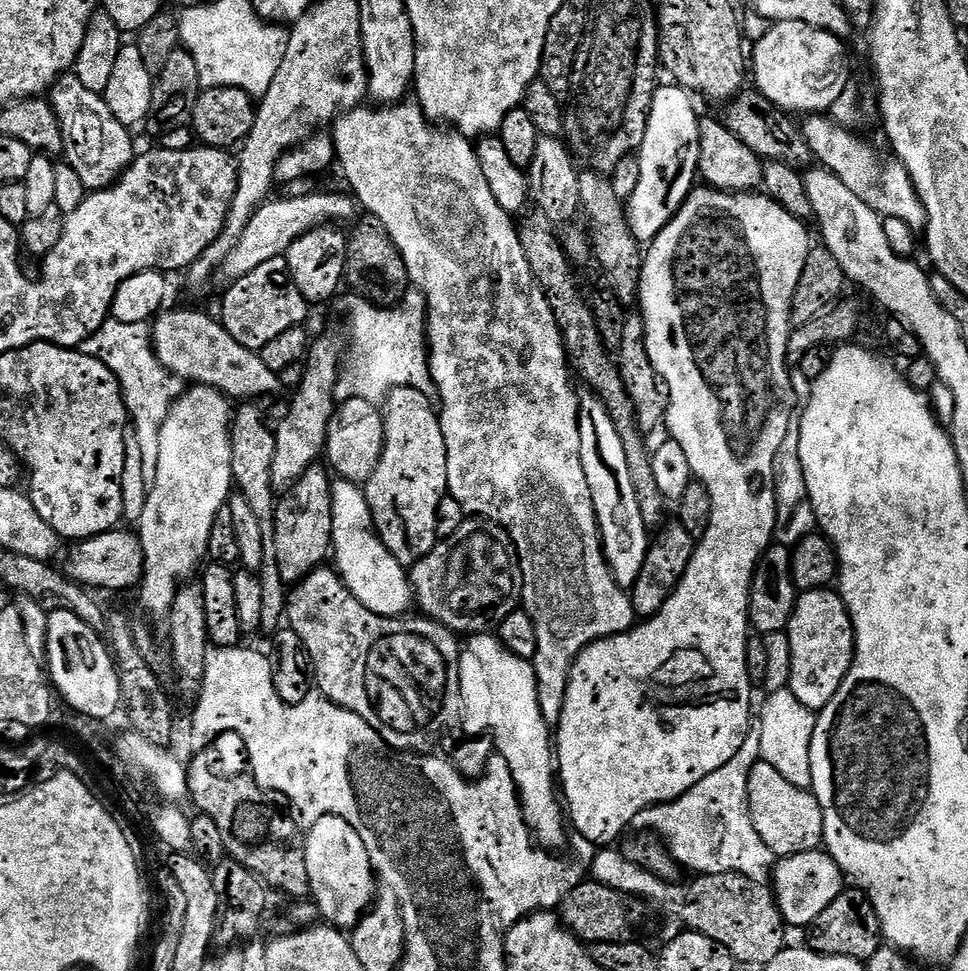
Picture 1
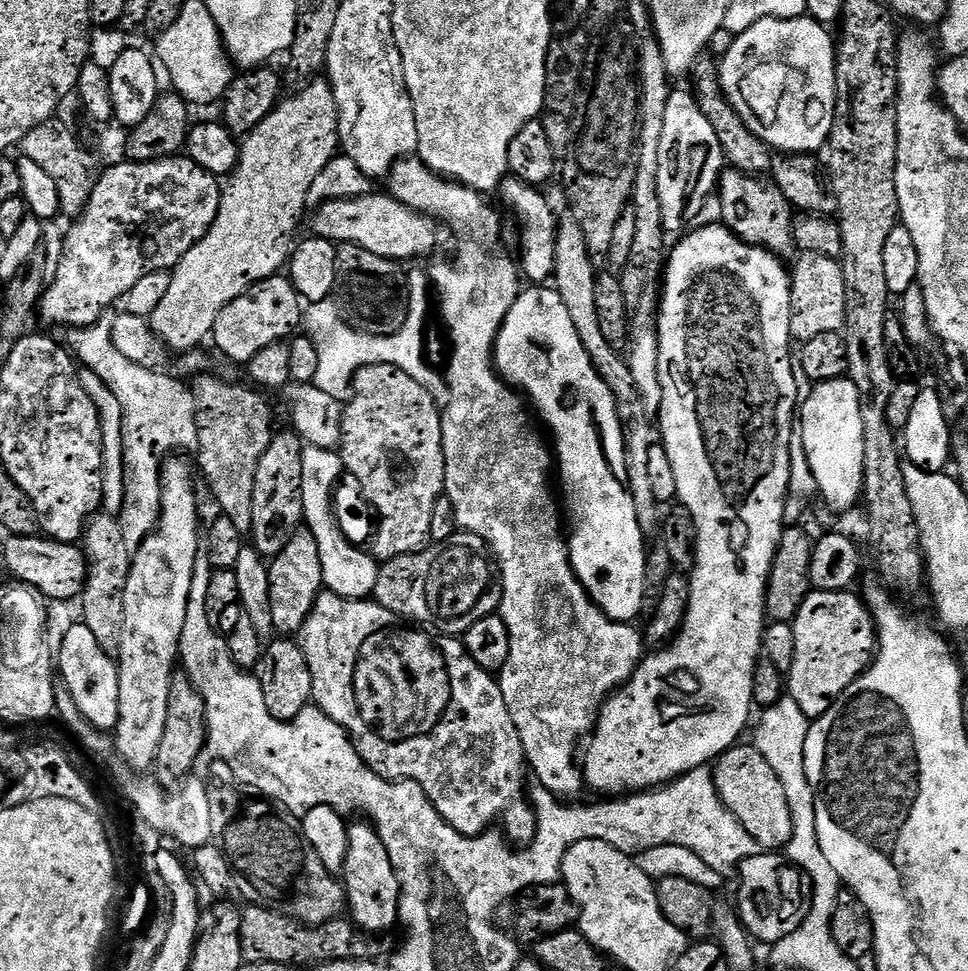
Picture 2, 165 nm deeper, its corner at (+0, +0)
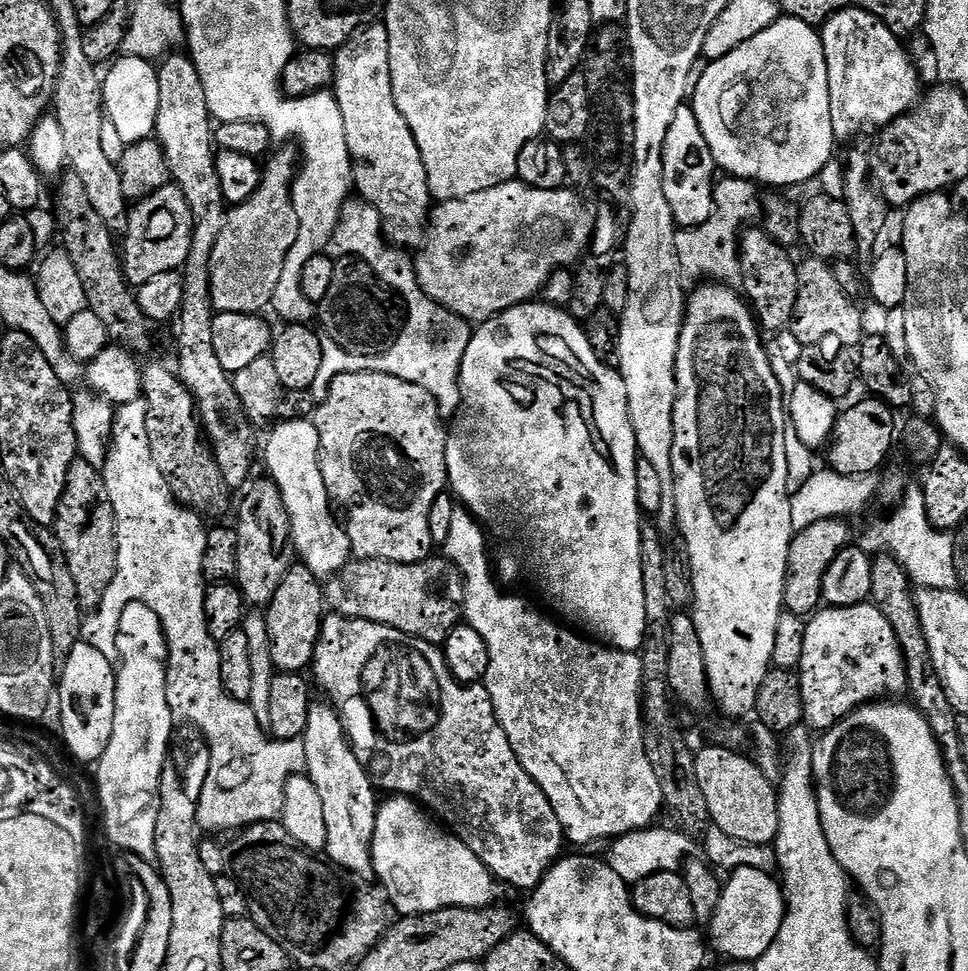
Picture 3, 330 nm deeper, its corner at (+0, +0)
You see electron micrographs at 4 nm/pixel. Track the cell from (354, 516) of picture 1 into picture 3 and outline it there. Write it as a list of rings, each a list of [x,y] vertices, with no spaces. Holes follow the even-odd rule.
[[[311,419],[280,422],[268,434],[268,441],[262,444],[262,464],[264,460],[268,467],[267,475],[278,486],[282,502],[286,502],[292,527],[291,547],[295,555],[296,552],[300,555],[297,556],[299,563],[306,565],[315,576],[334,576],[350,563],[353,554],[347,531],[341,521],[339,524],[332,517],[333,505],[326,490],[326,482],[322,482],[315,423]]]

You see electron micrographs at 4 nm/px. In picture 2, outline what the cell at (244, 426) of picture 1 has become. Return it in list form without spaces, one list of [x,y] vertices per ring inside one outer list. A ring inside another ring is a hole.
[[[201,374],[190,384],[198,426],[194,444],[200,447],[198,472],[204,475],[220,507],[219,515],[230,518],[240,533],[248,534],[254,522],[254,474],[258,474],[258,462],[262,462],[262,454],[266,454],[274,435],[273,409],[259,391],[239,388],[228,380],[208,375]]]

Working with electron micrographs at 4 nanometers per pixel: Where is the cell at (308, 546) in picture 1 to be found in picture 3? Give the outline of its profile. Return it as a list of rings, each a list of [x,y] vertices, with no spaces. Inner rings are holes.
[[[293,563],[282,578],[274,598],[266,606],[265,622],[276,672],[303,673],[311,669],[325,615],[326,601],[321,577],[315,576],[304,564]]]

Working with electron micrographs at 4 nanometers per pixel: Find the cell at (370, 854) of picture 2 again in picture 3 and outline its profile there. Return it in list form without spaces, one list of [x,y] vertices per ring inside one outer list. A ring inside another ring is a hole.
[[[314,702],[302,737],[306,750],[304,767],[318,798],[322,798],[322,810],[326,814],[326,856],[345,872],[365,878],[373,875],[372,843],[376,829],[377,789],[367,770],[361,766],[356,752],[348,743],[344,723],[331,703]]]

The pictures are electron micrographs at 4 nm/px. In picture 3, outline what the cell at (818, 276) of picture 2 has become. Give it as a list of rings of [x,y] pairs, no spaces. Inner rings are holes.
[[[808,258],[805,264],[799,265],[798,274],[798,306],[794,306],[794,318],[790,325],[790,333],[797,340],[797,345],[822,342],[822,338],[842,338],[849,346],[859,345],[866,335],[864,320],[860,317],[857,301],[852,300],[838,286],[838,278],[834,278],[832,264],[827,260]]]

